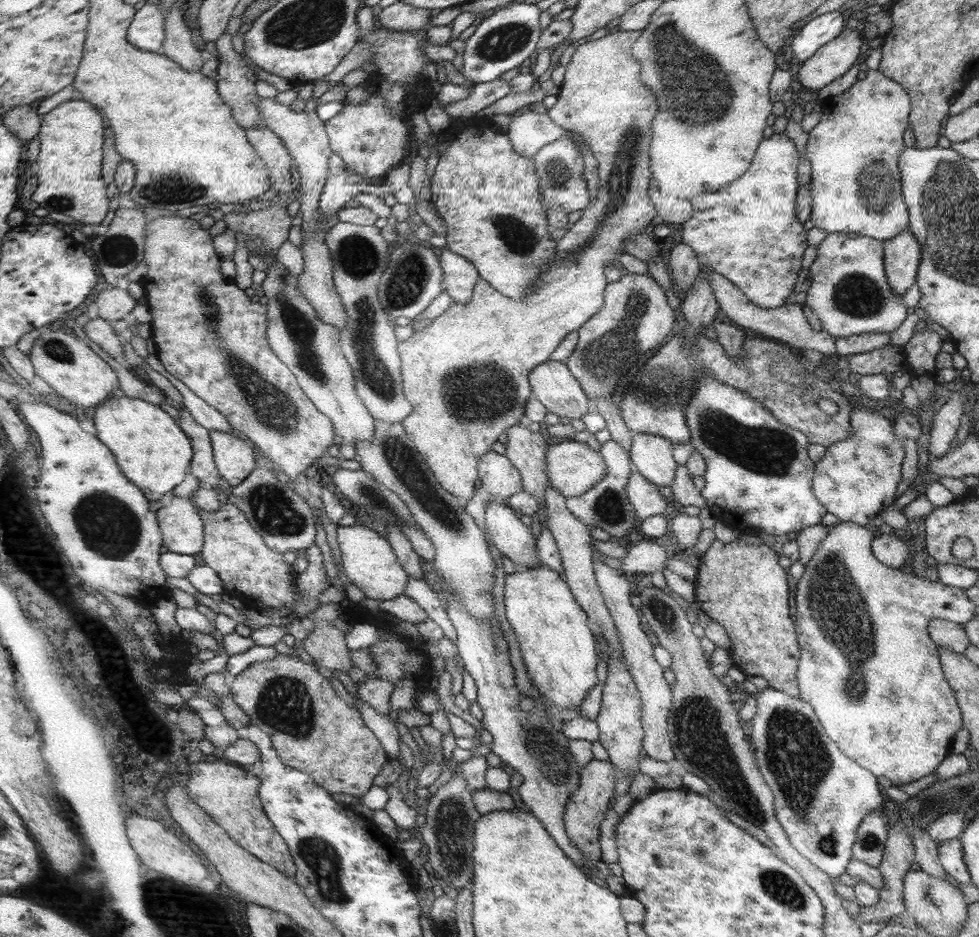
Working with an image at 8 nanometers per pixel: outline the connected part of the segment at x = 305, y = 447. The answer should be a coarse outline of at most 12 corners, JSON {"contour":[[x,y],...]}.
{"contour":[[191,213],[147,223],[165,369],[292,482],[337,434]]}

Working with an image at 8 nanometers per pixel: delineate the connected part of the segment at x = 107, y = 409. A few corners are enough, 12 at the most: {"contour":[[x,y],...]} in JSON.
{"contour":[[116,394],[99,440],[151,502],[185,480],[191,439],[159,405]]}

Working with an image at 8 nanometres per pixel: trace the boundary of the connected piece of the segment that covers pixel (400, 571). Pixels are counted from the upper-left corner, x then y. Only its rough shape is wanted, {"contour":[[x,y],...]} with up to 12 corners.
{"contour":[[338,526],[345,574],[367,596],[406,594],[410,576],[389,539]]}

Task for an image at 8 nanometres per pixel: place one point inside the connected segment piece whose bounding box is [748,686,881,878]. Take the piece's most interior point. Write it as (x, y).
(820, 798)

